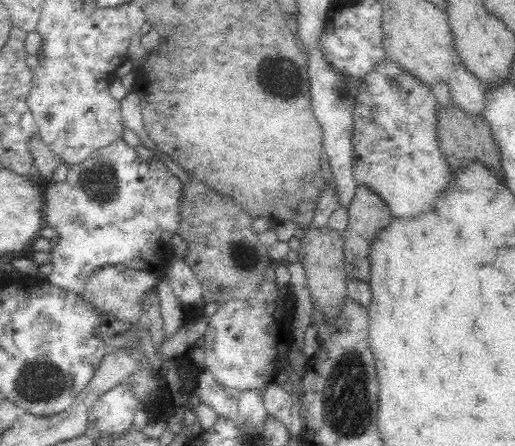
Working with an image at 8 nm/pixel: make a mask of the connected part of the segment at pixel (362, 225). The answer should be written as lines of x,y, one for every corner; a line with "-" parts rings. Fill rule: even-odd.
356,184
356,194
352,198
352,204
348,206
348,226
342,233
344,244
344,263
346,263
347,278
352,280
370,280
370,247
376,238
378,232
382,230
382,226
390,224
390,209
385,205
385,202
370,190
367,186

